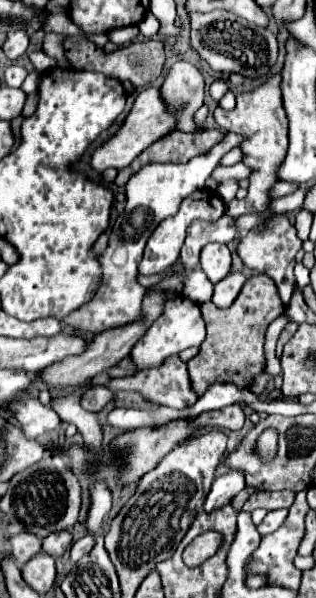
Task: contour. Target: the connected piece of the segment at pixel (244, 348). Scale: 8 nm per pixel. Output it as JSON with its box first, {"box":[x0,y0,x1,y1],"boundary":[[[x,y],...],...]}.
{"box":[188,275,284,397],"boundary":[[[252,275],[244,283],[242,293],[236,297],[234,305],[220,309],[212,301],[208,301],[200,305],[200,311],[206,321],[206,339],[200,345],[198,355],[188,361],[188,373],[194,393],[202,397],[206,389],[216,383],[232,383],[240,389],[250,389],[254,379],[266,371],[266,329],[276,317],[284,313],[284,305],[274,281],[268,275]]]}

